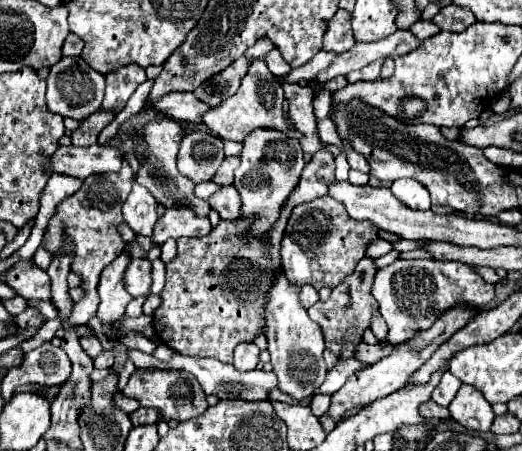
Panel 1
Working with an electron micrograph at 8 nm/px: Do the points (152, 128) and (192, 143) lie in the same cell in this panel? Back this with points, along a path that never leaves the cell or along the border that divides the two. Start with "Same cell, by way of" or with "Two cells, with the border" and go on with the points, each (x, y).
Two cells, with the border (184, 134), (180, 143), (176, 165), (179, 172), (189, 178), (189, 180), (192, 180), (194, 185)

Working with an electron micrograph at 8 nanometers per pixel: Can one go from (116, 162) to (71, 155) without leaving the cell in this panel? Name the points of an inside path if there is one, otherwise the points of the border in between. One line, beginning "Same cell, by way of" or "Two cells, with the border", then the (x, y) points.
Same cell, by way of (92, 163)

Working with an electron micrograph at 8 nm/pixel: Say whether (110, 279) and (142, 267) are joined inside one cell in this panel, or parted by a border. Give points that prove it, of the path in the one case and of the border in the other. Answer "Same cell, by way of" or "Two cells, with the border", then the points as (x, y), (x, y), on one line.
Two cells, with the border (132, 260), (129, 263), (129, 266), (125, 274), (125, 286), (127, 292), (129, 292), (129, 294), (131, 294), (131, 296), (134, 297)

